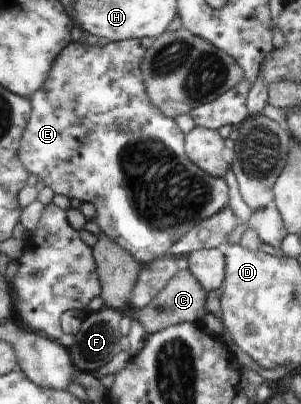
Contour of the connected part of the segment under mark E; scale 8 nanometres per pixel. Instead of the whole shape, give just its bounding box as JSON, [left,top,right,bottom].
[19,38,228,265]

